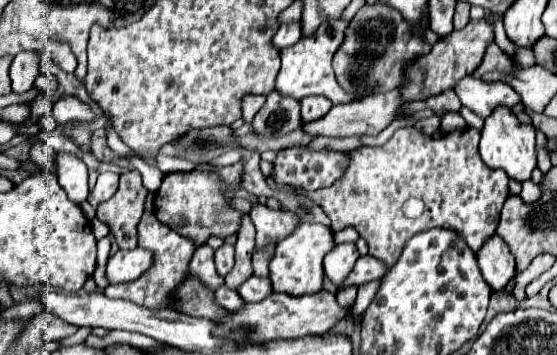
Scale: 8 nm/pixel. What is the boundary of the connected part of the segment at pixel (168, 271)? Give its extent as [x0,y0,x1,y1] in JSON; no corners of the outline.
[104,213,195,309]

